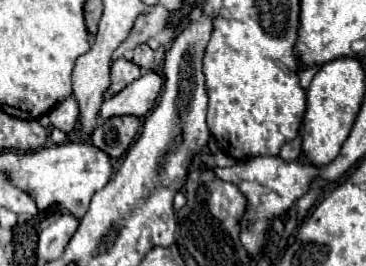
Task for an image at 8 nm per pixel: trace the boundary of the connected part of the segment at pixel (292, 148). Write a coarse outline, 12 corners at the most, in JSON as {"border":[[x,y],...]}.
{"border":[[300,134],[282,147],[279,156],[284,161],[296,161],[301,156]]}

